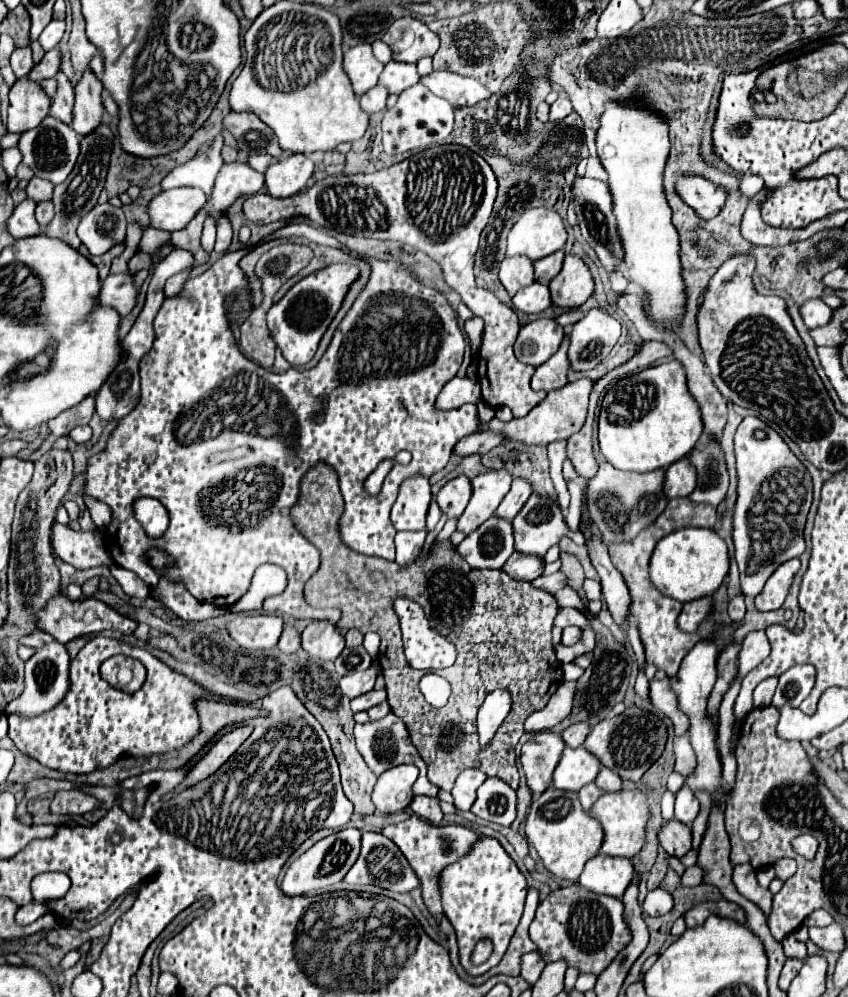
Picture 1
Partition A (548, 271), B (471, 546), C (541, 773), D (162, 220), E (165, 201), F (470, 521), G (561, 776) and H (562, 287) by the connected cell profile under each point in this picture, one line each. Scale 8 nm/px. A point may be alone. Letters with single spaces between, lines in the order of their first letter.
A
B
C
D E
F
G
H

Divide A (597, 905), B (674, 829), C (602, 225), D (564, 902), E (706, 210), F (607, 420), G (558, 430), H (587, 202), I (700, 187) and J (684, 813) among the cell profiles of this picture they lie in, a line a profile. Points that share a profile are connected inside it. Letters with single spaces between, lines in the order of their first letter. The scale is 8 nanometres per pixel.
A D
B
C H
E I
F
G
J

